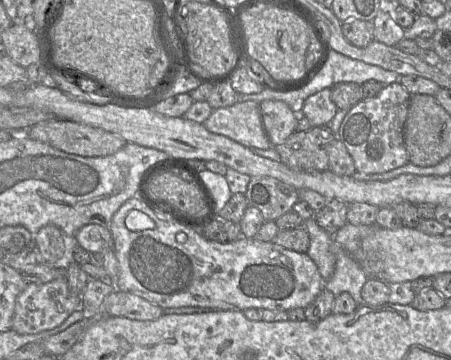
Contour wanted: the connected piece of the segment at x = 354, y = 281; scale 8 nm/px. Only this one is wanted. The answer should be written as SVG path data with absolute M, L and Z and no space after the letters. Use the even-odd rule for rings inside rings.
M333 236L333 255L335 256L335 270L332 276L324 282L324 288L332 292L335 296L342 292L348 292L353 297L355 302L359 305L362 303L361 290L369 276L364 272L359 263L354 257L349 255L345 250L339 247Z

